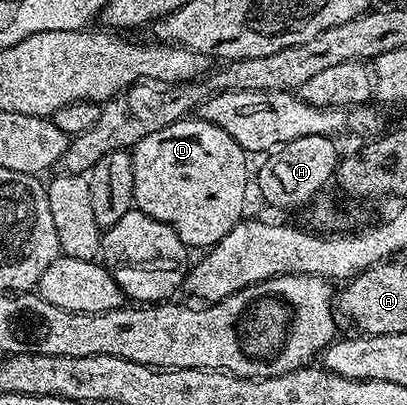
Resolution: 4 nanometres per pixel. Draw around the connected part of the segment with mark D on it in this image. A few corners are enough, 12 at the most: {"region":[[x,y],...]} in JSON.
{"region":[[197,116],[132,147],[133,205],[187,248],[243,221],[245,150]]}

